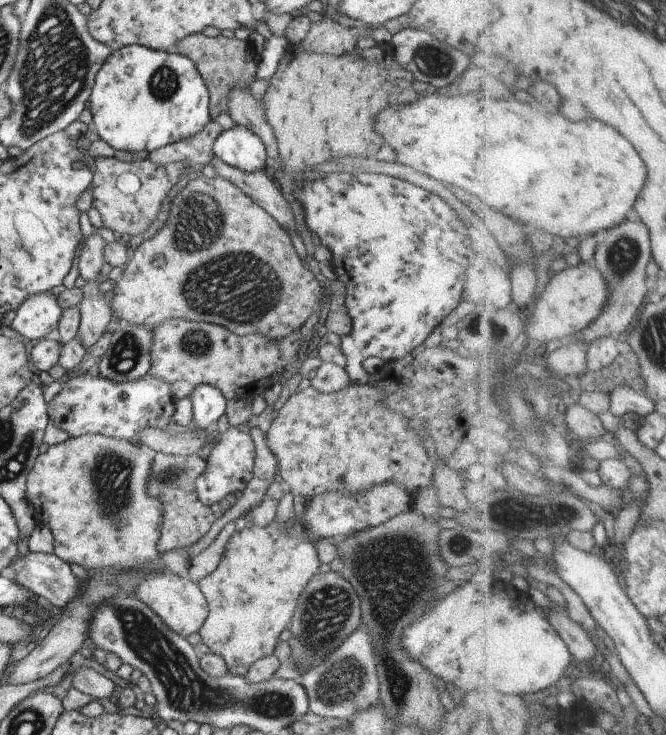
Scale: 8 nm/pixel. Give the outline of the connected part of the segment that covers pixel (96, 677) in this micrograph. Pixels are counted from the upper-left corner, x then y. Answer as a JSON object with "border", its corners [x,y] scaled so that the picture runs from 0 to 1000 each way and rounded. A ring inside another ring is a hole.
{"border":[[[120,907],[108,912],[108,933],[116,941],[131,946],[137,952],[153,956],[158,950],[168,954],[173,932],[158,920],[146,916],[140,909]]]}

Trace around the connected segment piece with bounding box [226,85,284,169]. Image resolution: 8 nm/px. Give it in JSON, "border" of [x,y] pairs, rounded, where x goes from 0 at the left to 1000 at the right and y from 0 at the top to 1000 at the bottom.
{"border":[[[351,116],[342,127],[339,154],[356,170],[366,170],[368,174],[377,176],[378,181],[396,196],[399,210],[417,222],[419,230],[426,229],[426,219],[422,218],[417,207],[410,178],[396,162],[393,135],[380,136],[374,118]]]}

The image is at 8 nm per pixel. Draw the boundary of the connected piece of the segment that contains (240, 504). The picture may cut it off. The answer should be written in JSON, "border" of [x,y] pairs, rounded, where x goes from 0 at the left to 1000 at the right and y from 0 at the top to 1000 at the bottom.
{"border":[[[377,649],[377,653],[369,657],[368,664],[362,668],[362,675],[356,679],[353,686],[348,686],[332,705],[327,705],[317,713],[317,718],[299,732],[291,740],[281,744],[284,759],[300,751],[323,729],[330,720],[341,712],[351,709],[366,697],[384,688],[392,680],[402,663],[404,656],[392,653],[392,650]]]}

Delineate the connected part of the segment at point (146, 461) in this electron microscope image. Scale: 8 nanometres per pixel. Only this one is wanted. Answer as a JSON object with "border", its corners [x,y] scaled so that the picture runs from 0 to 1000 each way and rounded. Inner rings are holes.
{"border":[[[131,589],[117,595],[104,595],[101,599],[89,604],[75,607],[65,618],[54,620],[53,629],[48,631],[39,650],[38,675],[39,682],[48,691],[48,703],[56,713],[68,713],[68,718],[74,718],[80,728],[78,751],[83,752],[92,762],[119,767],[128,776],[141,774],[143,771],[155,771],[162,774],[182,774],[183,777],[209,777],[218,781],[218,786],[210,793],[204,795],[201,811],[207,818],[212,818],[221,827],[221,833],[233,834],[242,846],[266,865],[285,869],[290,863],[296,863],[297,854],[303,850],[312,834],[312,824],[308,812],[302,808],[293,793],[288,793],[282,786],[272,786],[257,777],[251,777],[246,769],[239,767],[240,754],[234,747],[234,735],[240,725],[242,713],[242,684],[234,678],[228,676],[228,671],[222,669],[222,645],[224,633],[228,630],[230,618],[233,615],[216,607],[206,608],[197,604],[195,600],[164,596],[150,590]]]}

